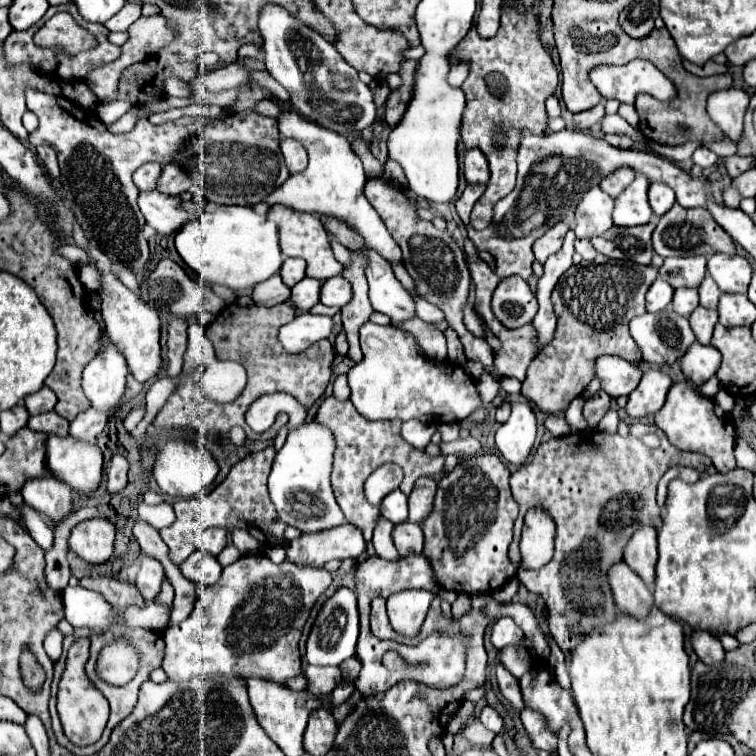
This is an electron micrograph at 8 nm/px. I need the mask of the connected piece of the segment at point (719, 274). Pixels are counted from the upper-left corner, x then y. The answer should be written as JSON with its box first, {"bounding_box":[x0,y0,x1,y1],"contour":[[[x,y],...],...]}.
{"bounding_box":[706,254,752,292],"contour":[[[712,254],[708,256],[706,268],[722,292],[746,292],[748,290],[752,268],[744,256]]]}

